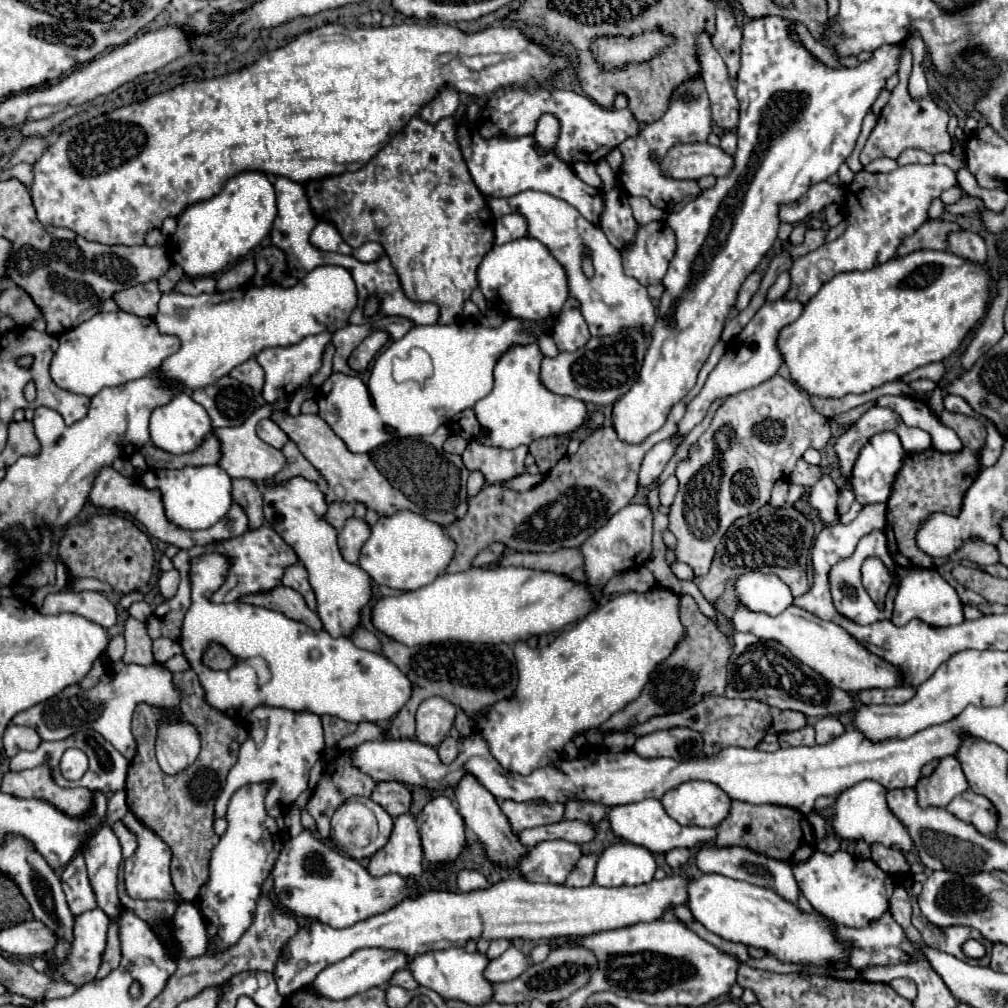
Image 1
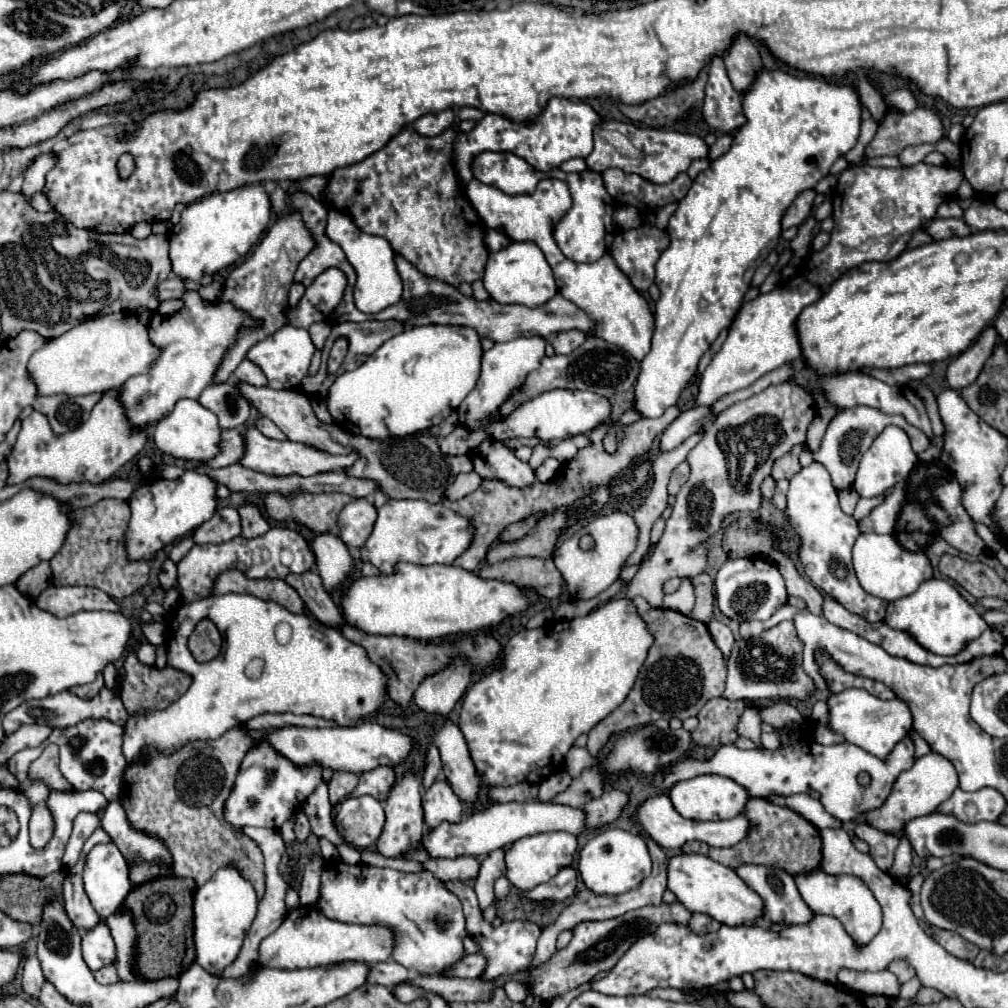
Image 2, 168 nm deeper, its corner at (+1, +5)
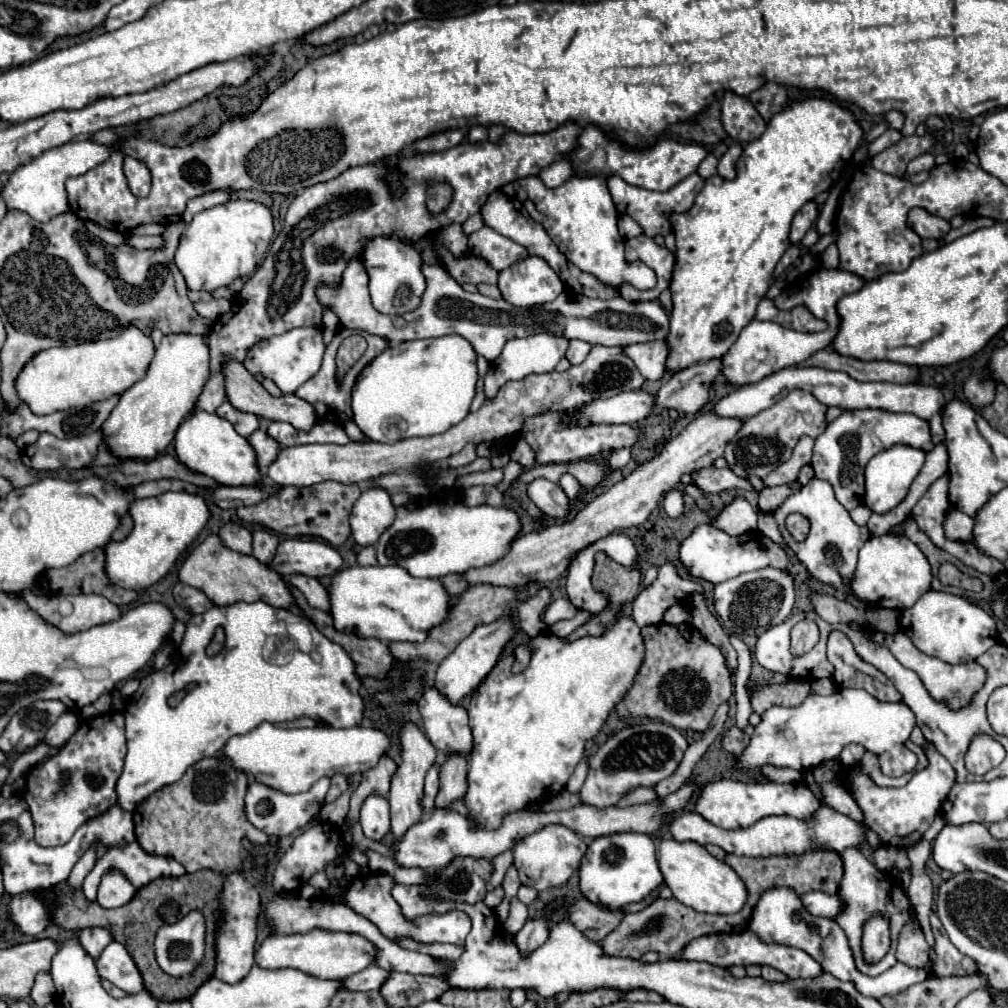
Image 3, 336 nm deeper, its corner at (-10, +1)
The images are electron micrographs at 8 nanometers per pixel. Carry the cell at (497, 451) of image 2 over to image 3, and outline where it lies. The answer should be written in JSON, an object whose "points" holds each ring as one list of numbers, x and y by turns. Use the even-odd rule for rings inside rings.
{"points":[[534,479,532,483,528,483,528,497,548,517,564,519,570,513,570,501,566,493,548,479]]}

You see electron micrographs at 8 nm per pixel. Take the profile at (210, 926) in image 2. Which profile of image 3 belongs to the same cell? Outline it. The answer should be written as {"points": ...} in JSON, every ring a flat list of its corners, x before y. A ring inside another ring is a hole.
{"points":[[232,873,226,877,226,887,222,887,222,911,226,911,226,919,218,923,218,939,216,939,216,971,214,977,224,983,238,983,248,975,254,965,254,947,256,947,256,929,260,917,260,893,258,889,240,873]]}

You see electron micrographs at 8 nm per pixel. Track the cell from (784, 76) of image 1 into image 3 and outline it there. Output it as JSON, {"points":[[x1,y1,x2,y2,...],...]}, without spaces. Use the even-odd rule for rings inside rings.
{"points":[[824,97,796,99,770,117,766,131,758,139,744,145,744,151,736,163,736,179,728,181,720,175,706,179,694,207,688,213,676,215,672,221,676,235,676,265,670,283,672,315,670,335,666,339,668,371,678,373,700,361,722,357,732,347,742,327,754,319,756,307,772,281,772,271,790,247,788,233,794,215,804,203,834,185,840,169,852,159,862,141,864,129,846,107]]}

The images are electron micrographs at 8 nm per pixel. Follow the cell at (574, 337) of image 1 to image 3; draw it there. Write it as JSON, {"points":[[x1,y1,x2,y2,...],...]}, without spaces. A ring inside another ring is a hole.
{"points":[[572,339,572,341,570,341,570,347,568,347,568,351,566,351,566,359,568,359,572,365,578,365,578,363,582,363,582,361,586,359,586,355,590,353,590,349,592,349,590,343,580,341,580,339]]}

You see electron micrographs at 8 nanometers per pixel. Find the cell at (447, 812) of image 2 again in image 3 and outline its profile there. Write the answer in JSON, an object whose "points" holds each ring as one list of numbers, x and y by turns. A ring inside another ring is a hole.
{"points":[[448,757,440,767,440,793,436,797,436,807,452,807,454,801,464,799,466,795,466,775,468,775,468,759,464,757]]}

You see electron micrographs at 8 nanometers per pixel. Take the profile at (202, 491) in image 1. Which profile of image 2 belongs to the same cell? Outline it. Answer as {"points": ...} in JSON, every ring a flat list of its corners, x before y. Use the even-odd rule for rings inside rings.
{"points":[[185,471,179,479,167,481,157,479,139,487,129,499,131,519,125,533,125,551,129,561,149,561,157,551,161,551,171,541,189,535,201,523,215,515,215,481,197,471]]}

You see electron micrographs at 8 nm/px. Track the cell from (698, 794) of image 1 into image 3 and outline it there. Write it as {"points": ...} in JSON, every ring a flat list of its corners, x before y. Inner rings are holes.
{"points":[[734,779,712,781,702,787,694,811,702,815,706,821,722,827,722,829,740,829,750,827,762,817,768,815,790,815,796,819,812,819,814,811,820,811,824,803,812,795,812,791,802,783,742,783]]}

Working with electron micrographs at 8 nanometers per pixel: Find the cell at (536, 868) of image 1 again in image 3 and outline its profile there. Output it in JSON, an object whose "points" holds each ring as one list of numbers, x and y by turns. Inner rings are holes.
{"points":[[548,825,542,831,524,837,514,847,514,865,518,869,522,885,532,887,536,891,544,891,550,887,564,885,570,879,570,875,578,869,584,853,586,843,578,837,578,833,564,825]]}

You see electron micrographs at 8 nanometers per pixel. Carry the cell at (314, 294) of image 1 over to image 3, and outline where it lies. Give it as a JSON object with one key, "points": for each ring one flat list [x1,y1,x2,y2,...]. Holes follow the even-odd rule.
{"points":[[164,335,150,363,148,377,120,395,118,405,102,425,104,441,124,459,154,459,174,439,178,425,194,411,194,403,210,377,210,347,204,335]]}

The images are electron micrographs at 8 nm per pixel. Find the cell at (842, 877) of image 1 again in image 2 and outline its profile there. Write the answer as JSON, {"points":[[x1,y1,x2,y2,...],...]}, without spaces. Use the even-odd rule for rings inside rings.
{"points":[[823,869,819,871,811,871,807,875,797,875,797,889,803,897,803,901,809,905,809,909,813,913,821,913,821,915,831,915,837,917,845,931,855,939,857,945,867,945,881,929,883,923,883,915,881,915,881,907,877,903,877,899,871,895,869,887,863,887,863,883,859,883,859,879,855,879,853,875,841,875,841,877,833,877,827,875]]}

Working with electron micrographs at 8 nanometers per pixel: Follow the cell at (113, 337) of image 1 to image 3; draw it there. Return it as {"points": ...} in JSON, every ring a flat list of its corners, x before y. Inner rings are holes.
{"points":[[128,325,112,339,79,341,40,351,22,367,16,379,18,397,26,401,36,415,48,415,70,407,86,407,112,395,122,395,126,389,138,383,138,379,146,377,152,359,152,337,142,333,138,327]]}

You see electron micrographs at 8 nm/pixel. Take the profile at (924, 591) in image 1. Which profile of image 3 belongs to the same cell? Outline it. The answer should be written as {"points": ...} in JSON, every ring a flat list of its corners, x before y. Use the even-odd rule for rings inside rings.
{"points":[[930,589,910,609,900,613,900,629,912,639,912,643,926,655,938,657,944,663,970,663,982,653,994,647,998,637,996,619,982,607,966,601,964,597]]}

